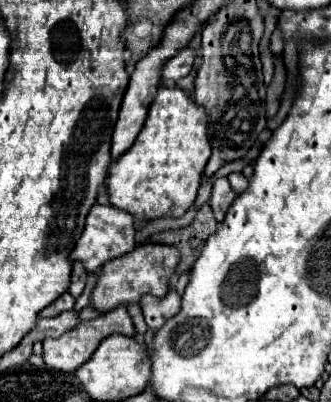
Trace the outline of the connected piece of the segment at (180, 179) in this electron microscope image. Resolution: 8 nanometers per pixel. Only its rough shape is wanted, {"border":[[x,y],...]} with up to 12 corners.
{"border":[[161,86],[109,166],[111,206],[183,216],[209,156],[205,108]]}

